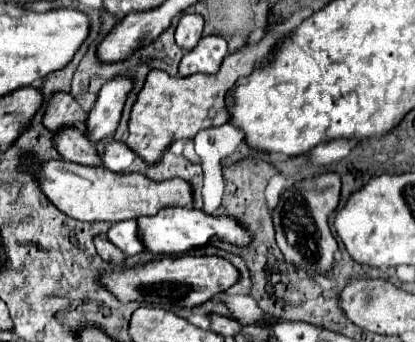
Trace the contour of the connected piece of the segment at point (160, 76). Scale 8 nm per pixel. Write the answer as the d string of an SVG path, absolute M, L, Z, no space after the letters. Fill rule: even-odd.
M265 34L261 42L249 44L243 50L237 50L235 54L229 54L223 60L223 66L217 74L193 74L187 78L173 78L163 70L151 70L147 74L147 80L141 88L141 92L135 98L135 104L131 108L129 118L129 136L127 146L141 156L145 162L153 164L161 158L165 152L165 146L169 146L177 138L195 138L195 134L203 128L221 126L227 122L227 110L223 110L223 98L225 92L237 82L237 78L251 74L255 66L263 66L269 60L269 54L273 46L283 38L285 34Z

